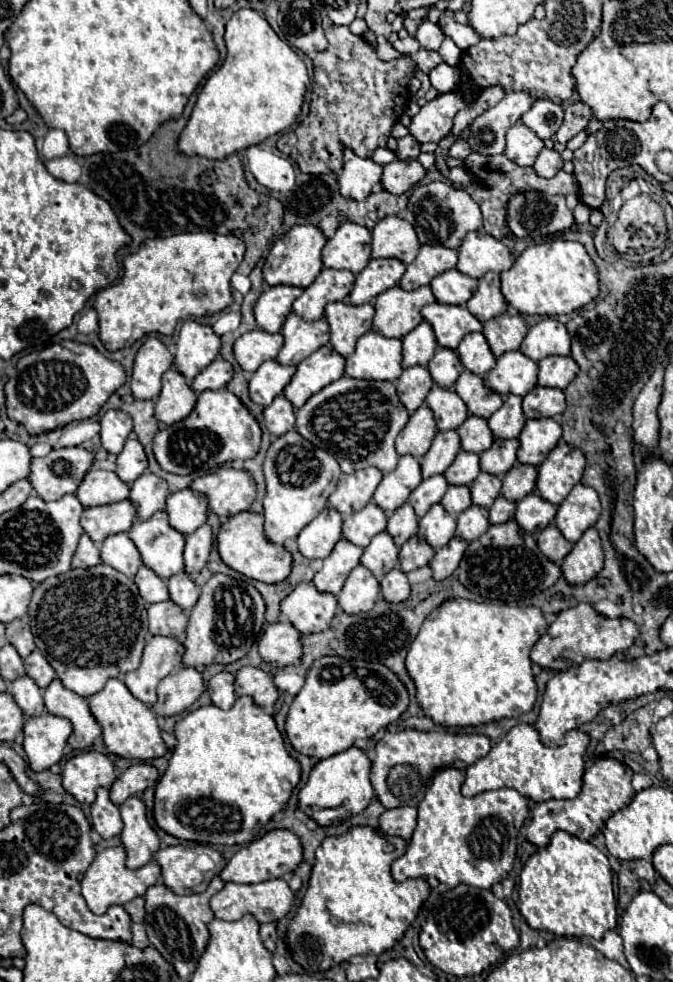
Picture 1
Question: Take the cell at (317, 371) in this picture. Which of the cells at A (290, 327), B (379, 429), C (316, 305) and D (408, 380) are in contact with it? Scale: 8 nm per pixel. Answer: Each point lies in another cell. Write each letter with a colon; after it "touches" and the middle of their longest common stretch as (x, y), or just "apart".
A: touches (311, 353)
B: touches (318, 391)
C: apart
D: apart

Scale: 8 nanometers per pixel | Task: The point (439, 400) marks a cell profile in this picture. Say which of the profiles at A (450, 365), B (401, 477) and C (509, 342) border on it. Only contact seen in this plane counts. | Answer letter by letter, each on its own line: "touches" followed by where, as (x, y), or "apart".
A: touches (443, 387)
B: apart
C: apart

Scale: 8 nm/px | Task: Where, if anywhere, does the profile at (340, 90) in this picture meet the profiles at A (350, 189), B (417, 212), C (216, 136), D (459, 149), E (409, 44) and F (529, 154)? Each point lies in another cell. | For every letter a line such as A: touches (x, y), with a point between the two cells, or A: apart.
A: touches (354, 153)
B: apart
C: touches (290, 127)
D: apart
E: touches (412, 53)
F: apart

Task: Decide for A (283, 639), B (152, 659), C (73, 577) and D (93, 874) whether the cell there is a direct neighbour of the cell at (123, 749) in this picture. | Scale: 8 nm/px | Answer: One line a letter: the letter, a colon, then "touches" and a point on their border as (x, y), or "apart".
A: apart
B: touches (134, 695)
C: touches (104, 686)
D: apart

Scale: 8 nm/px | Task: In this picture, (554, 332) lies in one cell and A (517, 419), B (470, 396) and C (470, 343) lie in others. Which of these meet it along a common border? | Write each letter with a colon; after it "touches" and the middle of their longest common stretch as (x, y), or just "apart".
A: apart
B: apart
C: apart

